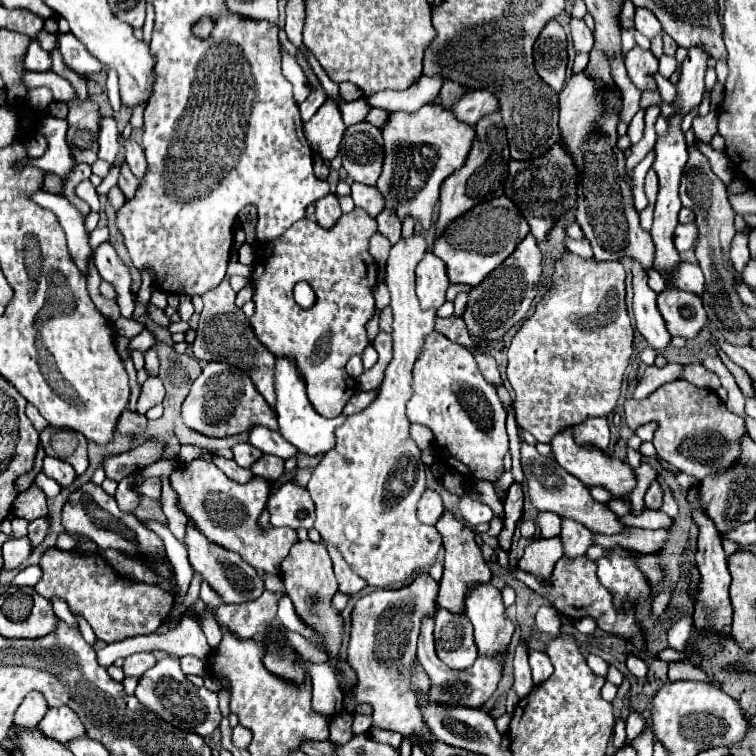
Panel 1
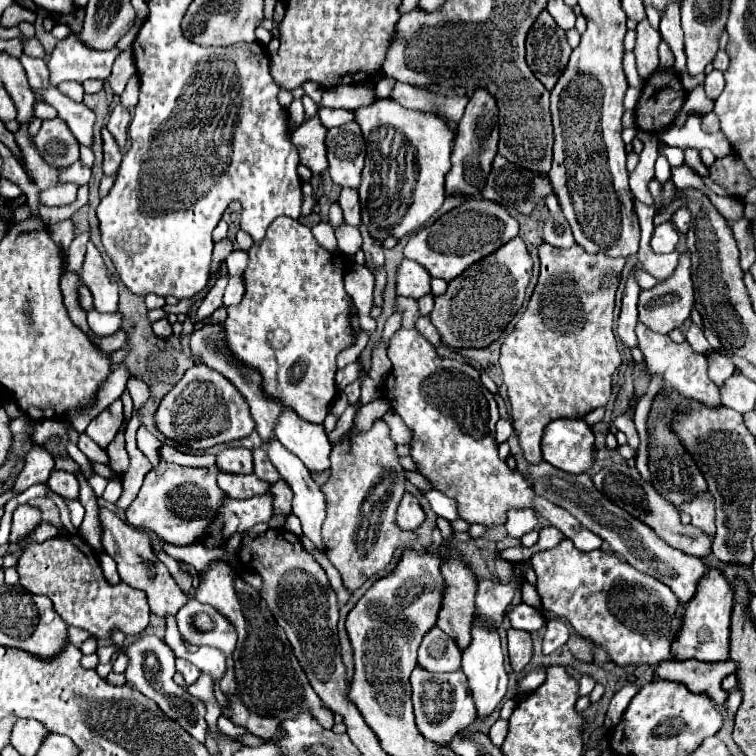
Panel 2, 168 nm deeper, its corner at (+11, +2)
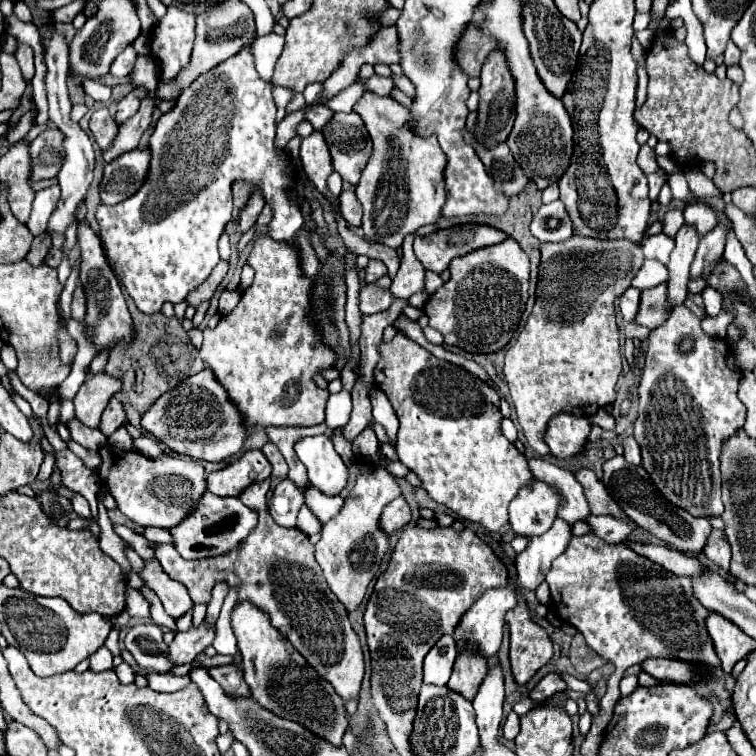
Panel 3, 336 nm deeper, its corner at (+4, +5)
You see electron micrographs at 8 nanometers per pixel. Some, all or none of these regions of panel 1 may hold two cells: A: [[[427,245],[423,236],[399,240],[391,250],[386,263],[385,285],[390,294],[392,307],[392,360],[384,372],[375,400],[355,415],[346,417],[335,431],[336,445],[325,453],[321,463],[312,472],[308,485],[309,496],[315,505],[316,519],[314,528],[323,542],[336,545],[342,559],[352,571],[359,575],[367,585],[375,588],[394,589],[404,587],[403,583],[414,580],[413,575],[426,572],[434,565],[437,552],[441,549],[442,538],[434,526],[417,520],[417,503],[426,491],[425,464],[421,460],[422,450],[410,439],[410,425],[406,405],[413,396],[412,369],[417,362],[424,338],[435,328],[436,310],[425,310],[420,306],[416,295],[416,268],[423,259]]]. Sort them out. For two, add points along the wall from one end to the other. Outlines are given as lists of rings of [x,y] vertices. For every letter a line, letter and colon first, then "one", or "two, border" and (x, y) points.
A: one

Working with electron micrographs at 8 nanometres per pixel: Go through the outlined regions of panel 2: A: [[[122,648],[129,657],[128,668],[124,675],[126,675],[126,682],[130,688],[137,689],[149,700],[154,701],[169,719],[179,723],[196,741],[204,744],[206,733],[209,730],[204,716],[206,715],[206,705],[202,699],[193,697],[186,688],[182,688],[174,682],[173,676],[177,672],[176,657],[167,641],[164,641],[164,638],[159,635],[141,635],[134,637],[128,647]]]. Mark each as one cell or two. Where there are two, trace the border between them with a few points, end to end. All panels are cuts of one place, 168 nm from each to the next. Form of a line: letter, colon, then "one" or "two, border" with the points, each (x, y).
A: one

